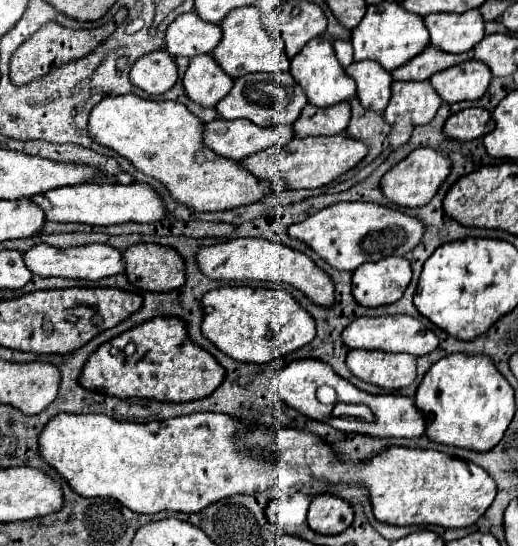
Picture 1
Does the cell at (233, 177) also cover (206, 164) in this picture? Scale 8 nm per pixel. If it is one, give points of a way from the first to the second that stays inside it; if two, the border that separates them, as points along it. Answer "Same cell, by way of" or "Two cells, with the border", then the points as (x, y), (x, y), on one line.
Same cell, by way of (221, 168)

